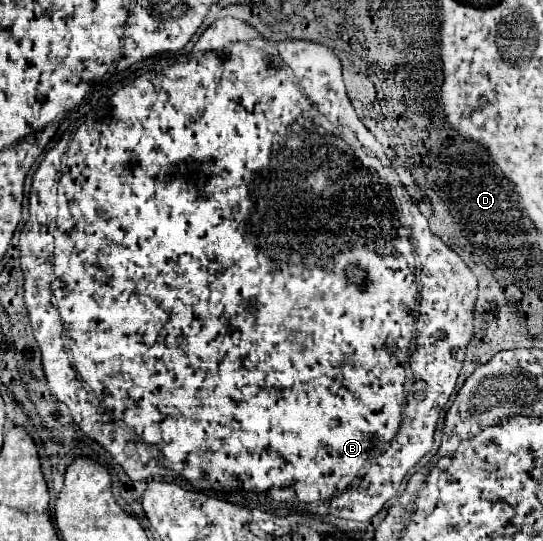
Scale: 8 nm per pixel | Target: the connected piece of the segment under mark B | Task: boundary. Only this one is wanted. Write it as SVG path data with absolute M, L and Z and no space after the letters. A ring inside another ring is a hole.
M225 17L225 19L217 19L217 21L215 21L215 23L211 23L211 25L209 25L209 27L207 27L207 29L205 29L205 33L203 33L203 35L201 35L201 37L199 37L199 41L197 41L197 47L195 47L195 49L197 49L197 51L199 51L199 53L203 53L203 51L217 51L217 49L223 49L223 47L225 47L225 45L229 45L229 43L237 43L237 45L233 45L233 47L231 47L231 51L229 51L229 53L227 53L227 55L225 55L225 53L219 53L219 55L213 55L213 53L211 53L211 55L197 55L197 57L193 57L193 59L191 59L191 61L185 61L185 63L177 63L177 65L171 65L171 67L165 67L165 69L163 69L163 71L149 71L149 73L143 73L143 75L141 75L141 77L137 77L137 79L135 79L135 81L129 81L129 83L127 83L127 85L125 85L125 87L123 87L123 89L117 89L117 91L115 91L115 93L113 93L113 95L111 95L111 97L109 97L109 99L107 99L107 103L103 103L103 105L99 105L99 107L93 107L93 109L91 109L91 111L89 111L89 113L87 113L87 115L85 115L85 117L83 117L83 119L81 119L81 121L79 121L79 123L75 123L75 125L73 125L73 127L71 127L71 128L68 128L68 129L67 129L67 130L66 130L66 131L65 131L65 132L64 132L64 133L63 133L63 134L64 134L64 135L63 135L63 137L60 137L60 138L59 138L59 139L58 139L58 141L57 141L57 145L55 145L55 147L53 147L53 149L51 149L51 151L49 151L49 153L47 153L47 155L45 155L45 159L43 159L43 161L41 161L41 163L39 163L39 169L37 169L37 171L35 171L35 175L33 175L33 187L31 187L31 193L29 193L29 221L27 221L27 223L25 223L25 225L23 225L23 229L21 229L21 259L19 259L19 261L21 261L21 269L23 269L23 275L25 275L25 291L23 291L23 301L25 301L25 307L27 307L27 313L29 313L29 321L31 321L31 327L33 327L33 335L35 335L35 341L37 341L37 343L39 343L39 347L41 347L41 355L43 355L43 357L41 357L41 363L43 363L43 373L45 373L45 381L47 381L47 387L49 387L49 391L51 391L51 393L53 393L53 395L55 395L55 397L57 397L57 399L59 399L59 401L61 401L61 403L65 403L65 405L67 405L67 407L69 407L69 413L71 413L71 417L73 417L73 421L75 421L75 425L77 425L77 427L79 427L79 429L81 429L81 433L83 433L83 435L85 435L85 437L89 437L89 439L91 439L91 441L95 441L95 443L99 443L99 445L101 445L101 447L103 447L103 449L107 449L107 451L109 451L109 453L111 453L111 457L113 457L113 459L115 459L115 461L117 461L117 463L119 463L119 465L121 465L121 467L123 467L123 471L125 471L125 473L127 473L127 475L129 475L129 477L131 477L131 481L141 481L141 479L147 479L147 477L155 477L155 475L165 475L165 469L163 469L163 467L161 467L161 465L157 465L157 459L163 459L163 465L165 465L165 467L169 467L169 469L173 469L173 471L175 471L175 473L177 473L177 475L181 475L181 477L185 477L185 479L187 479L187 481L193 481L193 479L201 479L201 477L207 477L207 479L209 479L209 481L211 481L211 483L215 483L215 485L217 485L217 487L219 487L219 489L221 489L221 493L223 493L223 495L227 495L227 497L229 497L229 499L237 499L237 503L241 503L241 505L253 505L253 503L261 503L261 505L267 505L267 503L265 503L265 501L263 501L263 499L265 499L265 497L267 497L267 499L271 499L271 501L273 501L273 503L269 503L269 505L275 505L275 503L283 503L283 501L291 501L291 503L295 503L295 501L299 501L299 503L315 503L315 501L319 501L319 499L321 499L321 503L319 503L319 505L317 505L317 511L319 511L319 513L331 513L331 515L335 515L335 517L343 517L343 519L349 519L349 521L369 521L369 519L371 519L371 517L373 517L373 515L377 515L377 513L379 513L379 511L381 511L381 507L383 507L383 505L385 505L385 501L389 501L389 499L391 499L391 497L393 497L393 495L395 495L395 493L397 493L397 491L399 491L399 485L401 485L401 481L403 481L403 477L405 477L405 475L407 475L407 471L409 471L409 469L411 469L411 467L413 467L413 465L415 465L415 463L417 463L417 461L419 461L419 459L421 459L421 457L423 457L423 455L425 455L425 453L429 453L429 449L431 449L431 447L433 447L433 433L435 433L435 425L437 425L437 419L439 419L439 418L440 418L440 417L441 417L441 413L445 413L445 407L447 407L447 403L449 403L449 397L451 397L451 393L453 393L453 391L455 391L455 385L457 385L457 377L459 377L459 371L461 371L461 365L463 365L463 357L465 357L465 349L467 349L467 345L469 345L469 341L471 341L471 335L473 335L473 305L475 305L475 299L477 299L477 279L475 279L475 275L473 275L473 273L471 273L471 269L469 269L469 267L467 267L467 265L465 265L465 263L463 263L463 259L461 259L461 257L459 257L459 255L457 255L457 253L455 253L455 251L451 251L451 249L449 249L449 247L447 247L447 245L445 245L445 243L443 243L443 241L441 241L441 239L439 239L439 237L437 237L437 235L433 235L433 233L431 233L431 229L429 229L429 225L427 225L427 219L425 219L425 217L423 217L423 215L421 215L421 212L420 212L420 211L419 211L419 209L418 209L418 207L417 207L417 205L415 205L415 203L413 203L413 201L412 201L412 200L411 200L411 197L410 197L410 196L409 196L409 193L407 193L407 191L405 191L405 187L403 187L403 183L401 183L401 181L399 181L399 175L397 175L397 173L395 173L395 169L393 169L393 167L391 167L391 165L390 165L390 161L389 161L389 159L388 159L388 157L387 157L387 156L386 156L386 155L385 155L385 153L384 153L384 151L383 151L383 149L381 149L381 145L379 145L379 143L377 143L377 141L375 141L375 137L373 137L373 135L371 135L371 133L369 133L369 129L367 129L367 127L365 127L365 125L363 125L363 123L359 123L359 119L357 119L357 113L355 113L355 109L353 109L353 105L351 105L351 101L349 101L349 97L347 97L347 93L345 93L345 83L343 83L343 77L341 77L341 61L339 61L339 57L337 57L337 55L335 55L335 53L333 53L333 51L331 51L331 49L327 49L327 47L325 47L325 45L317 45L317 43L311 43L311 41L285 41L285 43L276 43L276 42L275 42L275 41L271 41L271 40L268 40L268 39L263 39L263 37L261 37L261 35L259 35L259 33L257 33L257 31L255 31L255 29L253 29L253 27L247 27L247 23L243 23L243 21L239 21L239 19L233 19L233 17ZM181 177L221 177L221 181L181 181ZM55 215L57 215L57 217L56 217L56 219L55 219L55 259L53 259L53 217L55 217ZM134 438L137 438L137 439L138 439L138 441L139 441L139 440L140 440L140 439L141 439L141 441L145 441L145 443L147 443L147 445L151 445L151 447L153 447L153 449L157 449L157 459L155 459L155 457L153 457L153 453L149 453L149 447L147 447L147 445L137 445L137 449L135 449L135 453L133 453L133 455L127 455L127 453L125 453L125 447L127 447L127 443L129 443L129 441L131 441L131 439L134 439Z

